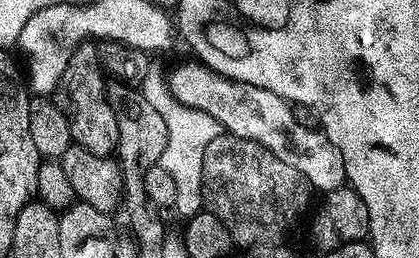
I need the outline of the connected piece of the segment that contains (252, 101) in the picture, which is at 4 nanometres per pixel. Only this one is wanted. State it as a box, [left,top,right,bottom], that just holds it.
[168,62,346,194]

